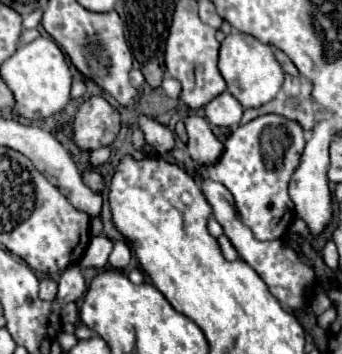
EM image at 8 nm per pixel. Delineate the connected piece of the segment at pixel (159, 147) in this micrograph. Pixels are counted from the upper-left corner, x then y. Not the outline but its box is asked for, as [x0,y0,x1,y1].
[138,114,176,156]

